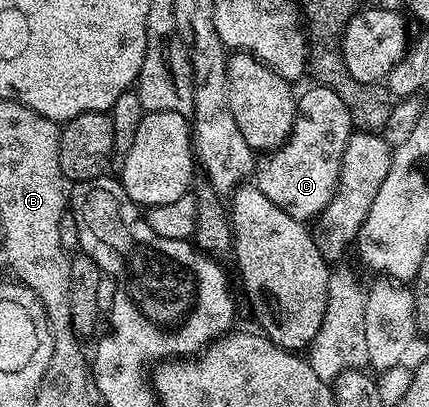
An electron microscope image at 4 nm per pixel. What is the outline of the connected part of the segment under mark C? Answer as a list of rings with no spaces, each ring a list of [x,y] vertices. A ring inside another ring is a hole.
[[[317,83],[312,87],[299,94],[296,126],[287,141],[279,149],[261,156],[254,173],[255,184],[270,203],[305,223],[320,216],[335,195],[343,152],[354,132],[350,111],[335,91]]]

